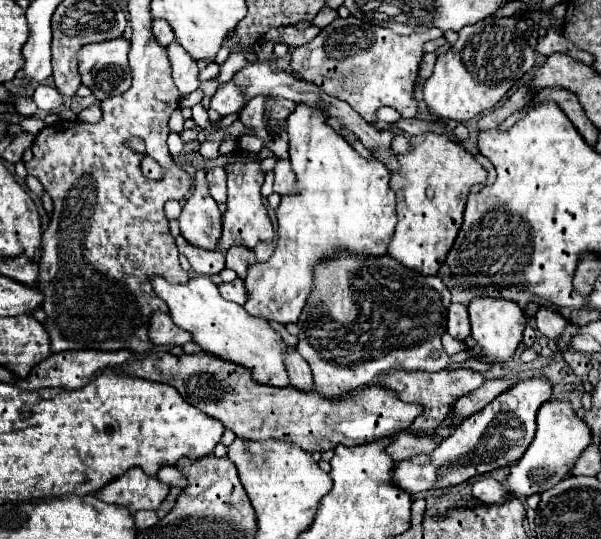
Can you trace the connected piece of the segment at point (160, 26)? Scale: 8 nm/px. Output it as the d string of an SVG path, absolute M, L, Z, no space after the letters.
M153 20L153 36L161 46L167 46L171 40L175 40L171 26L163 20Z

